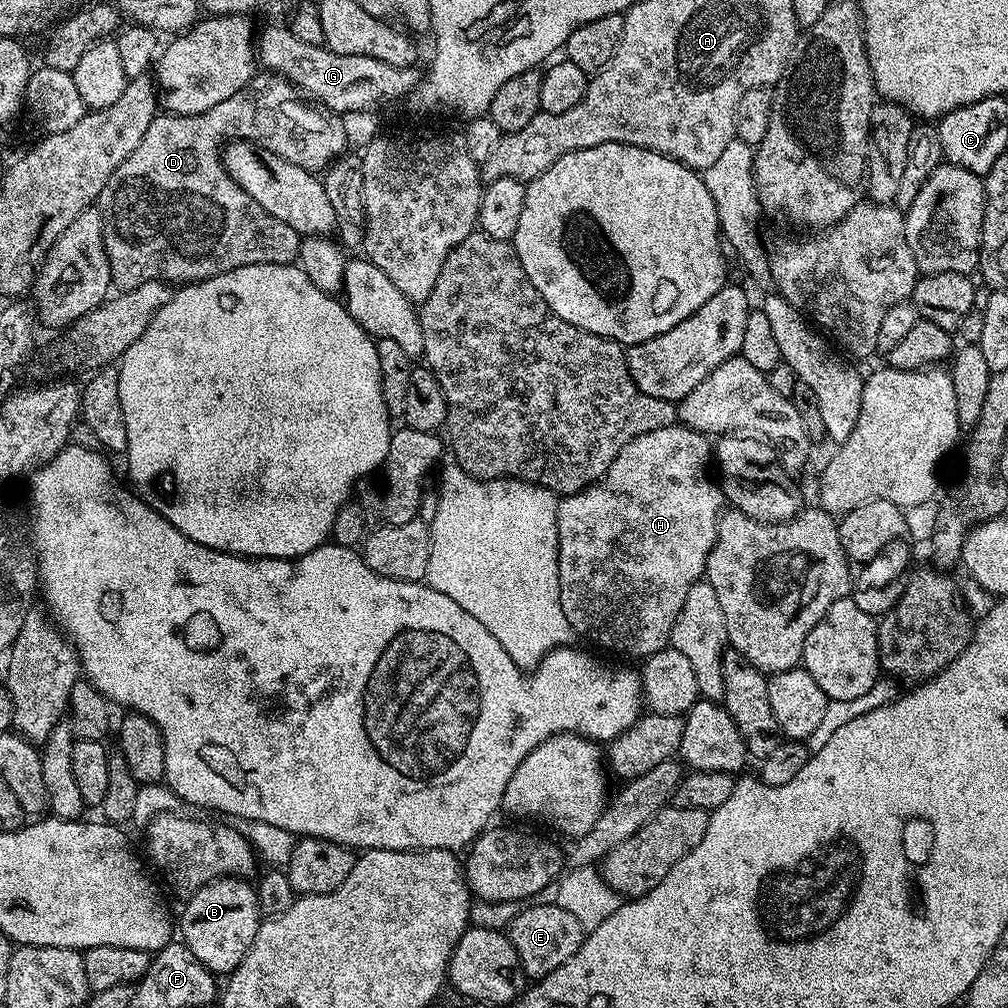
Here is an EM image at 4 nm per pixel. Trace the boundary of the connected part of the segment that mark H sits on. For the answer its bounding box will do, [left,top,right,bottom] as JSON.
[556,422,726,658]

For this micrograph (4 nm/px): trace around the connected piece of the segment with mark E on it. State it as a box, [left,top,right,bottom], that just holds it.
[506,902,586,981]

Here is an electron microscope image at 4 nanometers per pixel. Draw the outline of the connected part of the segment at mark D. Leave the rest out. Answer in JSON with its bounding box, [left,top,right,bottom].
[98,74,349,292]

